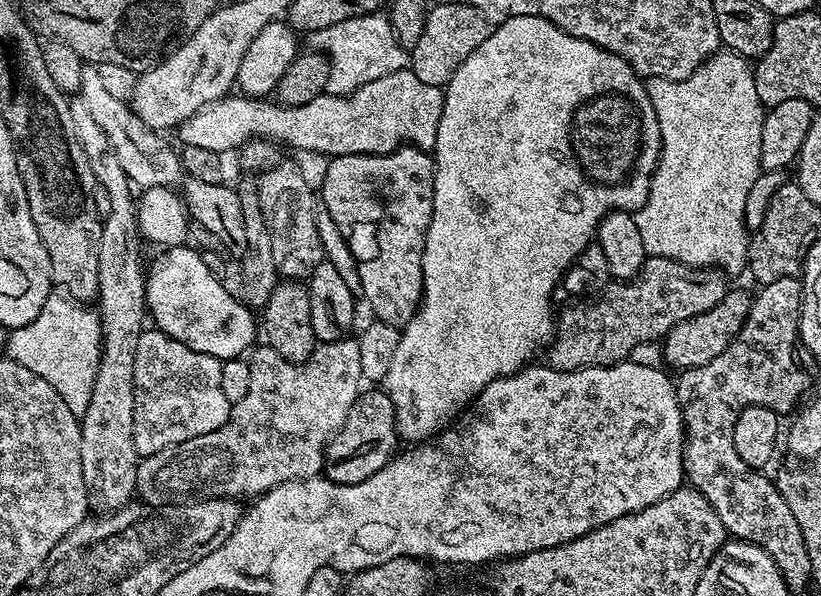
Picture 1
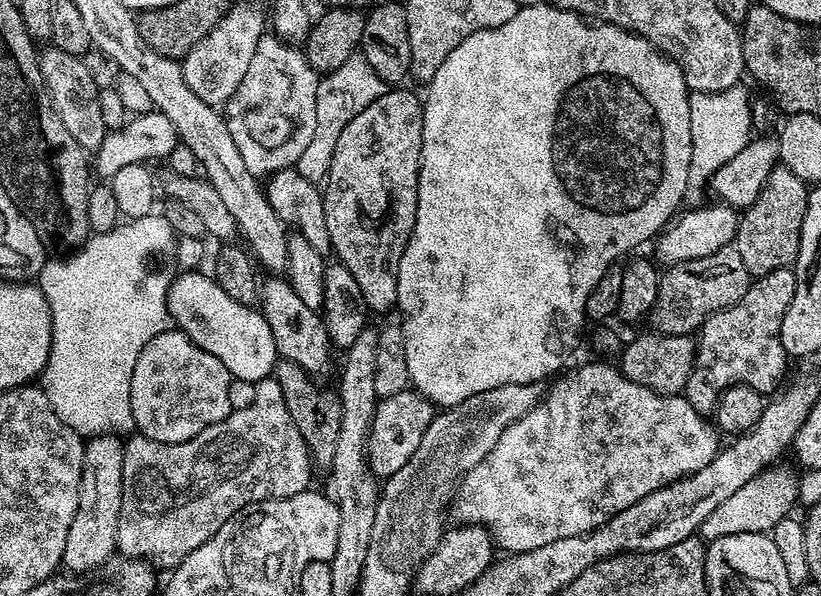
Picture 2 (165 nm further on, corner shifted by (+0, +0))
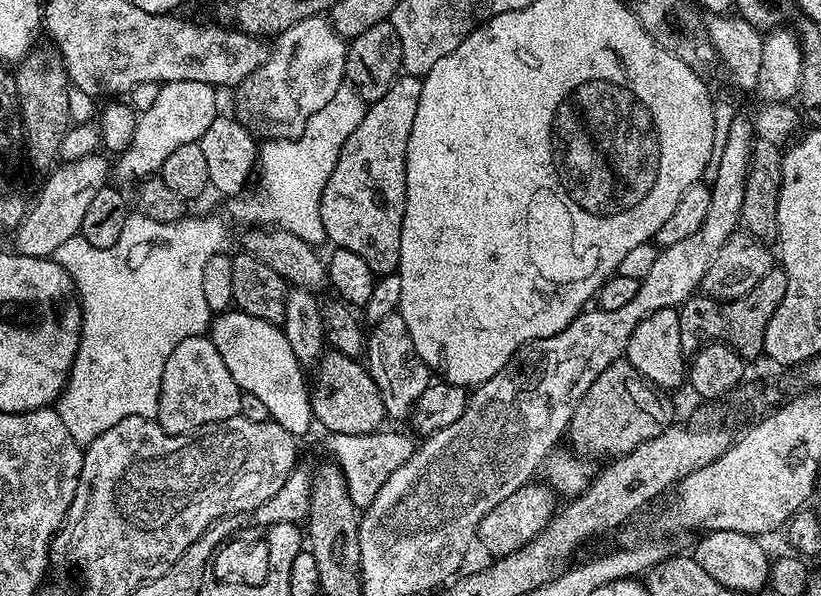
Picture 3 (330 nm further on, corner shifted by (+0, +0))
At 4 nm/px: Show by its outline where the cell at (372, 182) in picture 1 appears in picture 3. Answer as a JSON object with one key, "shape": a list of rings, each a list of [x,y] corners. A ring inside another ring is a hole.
{"shape":[[[404,74],[393,82],[382,98],[367,105],[362,122],[358,122],[358,130],[346,138],[346,146],[342,146],[334,174],[330,174],[322,194],[320,213],[325,237],[333,240],[331,243],[335,247],[354,250],[354,254],[366,261],[366,266],[370,266],[377,277],[388,276],[400,267],[402,222],[406,210],[406,142],[414,126],[414,114],[418,114],[421,94],[421,77]]]}

